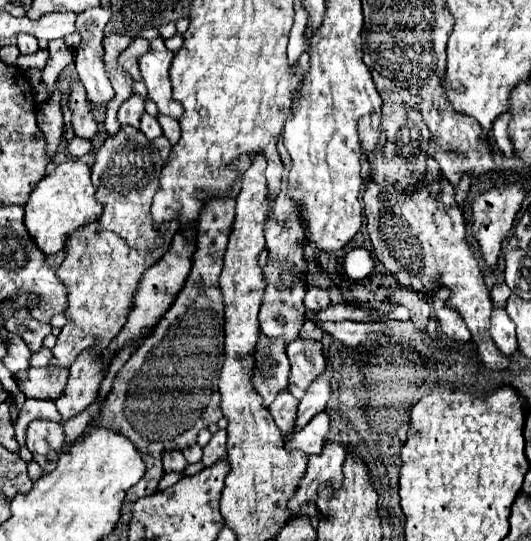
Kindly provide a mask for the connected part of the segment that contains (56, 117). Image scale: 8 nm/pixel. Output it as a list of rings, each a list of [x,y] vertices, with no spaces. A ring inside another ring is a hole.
[[[55,90],[53,94],[53,102],[51,104],[41,104],[39,106],[39,112],[37,112],[37,126],[41,128],[43,136],[45,136],[45,150],[47,150],[47,156],[53,160],[57,148],[59,148],[59,142],[61,142],[61,136],[63,136],[63,116],[61,116],[61,94],[59,90]]]

